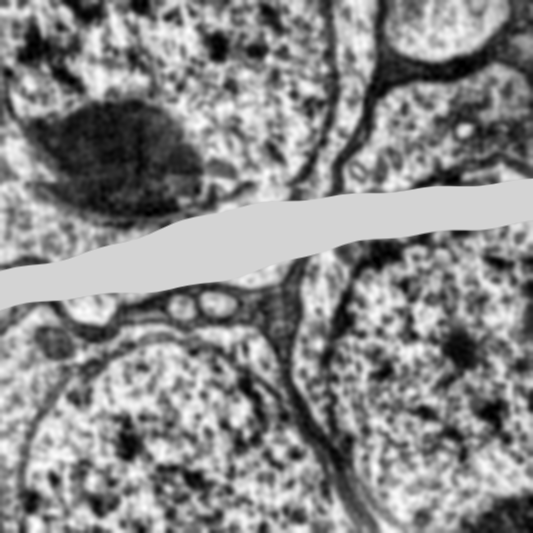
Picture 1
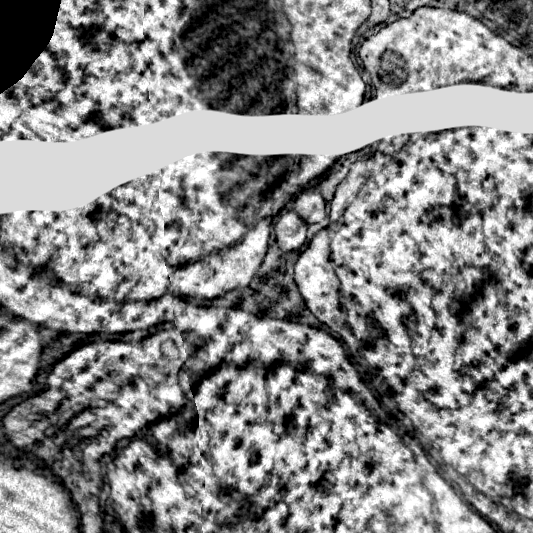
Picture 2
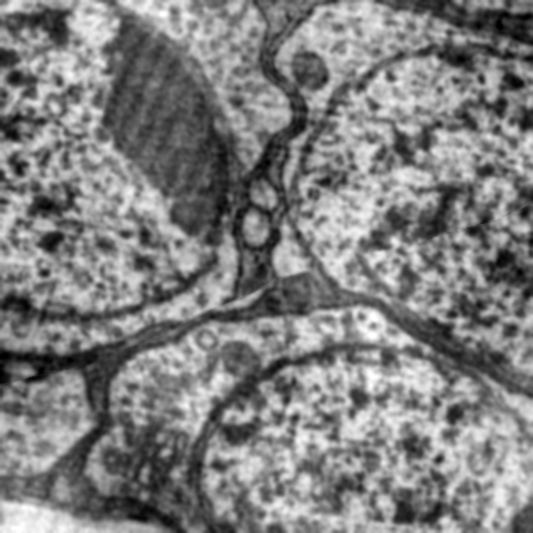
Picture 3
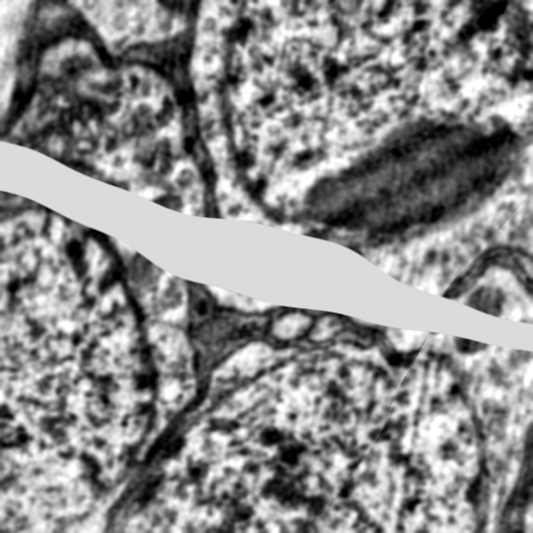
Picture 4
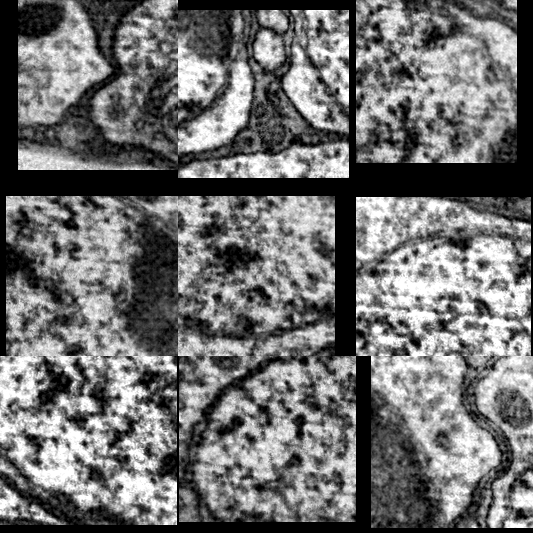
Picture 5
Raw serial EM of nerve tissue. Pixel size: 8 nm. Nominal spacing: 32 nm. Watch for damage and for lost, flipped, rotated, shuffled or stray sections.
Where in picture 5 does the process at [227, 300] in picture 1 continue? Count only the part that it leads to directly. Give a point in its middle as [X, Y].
[270, 49]

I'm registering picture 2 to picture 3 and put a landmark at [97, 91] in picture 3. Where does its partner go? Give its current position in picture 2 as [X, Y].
[183, 3]

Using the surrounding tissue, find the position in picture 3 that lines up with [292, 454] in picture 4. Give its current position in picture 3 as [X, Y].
[398, 221]

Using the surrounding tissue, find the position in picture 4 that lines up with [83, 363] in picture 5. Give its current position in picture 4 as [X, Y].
[306, 478]

